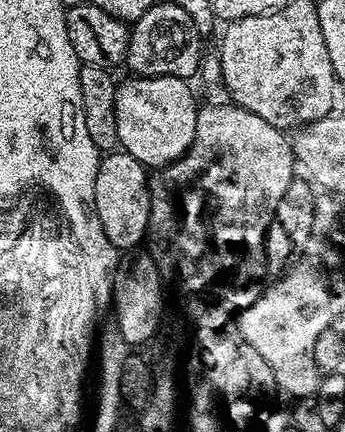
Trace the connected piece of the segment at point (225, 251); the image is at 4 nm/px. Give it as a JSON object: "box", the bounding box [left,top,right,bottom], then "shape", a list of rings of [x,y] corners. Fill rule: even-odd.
{"box":[146,102,298,308],"shape":[[[216,102],[213,106],[201,105],[196,111],[194,140],[190,144],[190,148],[178,160],[174,160],[168,166],[159,167],[149,177],[150,220],[146,235],[146,250],[152,255],[160,277],[169,287],[177,286],[180,290],[221,290],[236,305],[236,308],[243,308],[254,304],[254,300],[258,300],[258,296],[262,292],[262,283],[266,278],[264,234],[270,228],[272,217],[276,214],[278,203],[281,202],[286,188],[290,188],[292,179],[297,177],[298,163],[292,151],[291,137],[285,131],[274,128],[274,124],[266,124],[266,120],[262,120],[262,116],[254,116],[254,112],[250,112],[246,108],[224,102]]]}

